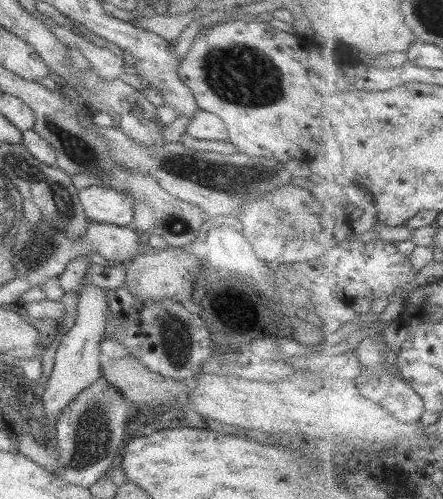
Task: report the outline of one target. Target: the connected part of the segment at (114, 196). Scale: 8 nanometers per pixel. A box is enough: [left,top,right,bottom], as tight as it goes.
[77,184,132,227]

